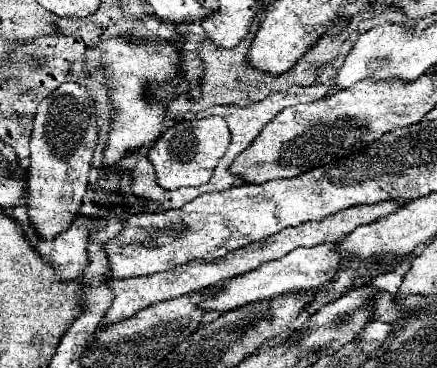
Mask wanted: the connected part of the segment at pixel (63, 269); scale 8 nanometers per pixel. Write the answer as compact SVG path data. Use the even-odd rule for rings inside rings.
M76 213L72 225L70 225L64 233L60 233L58 237L54 237L54 239L50 239L50 241L46 241L46 239L44 239L36 229L32 229L32 227L22 227L22 231L26 231L26 241L30 243L30 247L36 249L36 251L40 253L40 257L44 257L44 259L54 267L58 279L64 281L64 283L68 283L68 281L78 281L78 279L82 277L84 269L88 267L88 263L90 263L88 237L90 237L92 229L100 229L102 225L106 225L106 221L100 219L100 217L86 217L86 215L82 215L82 213Z

